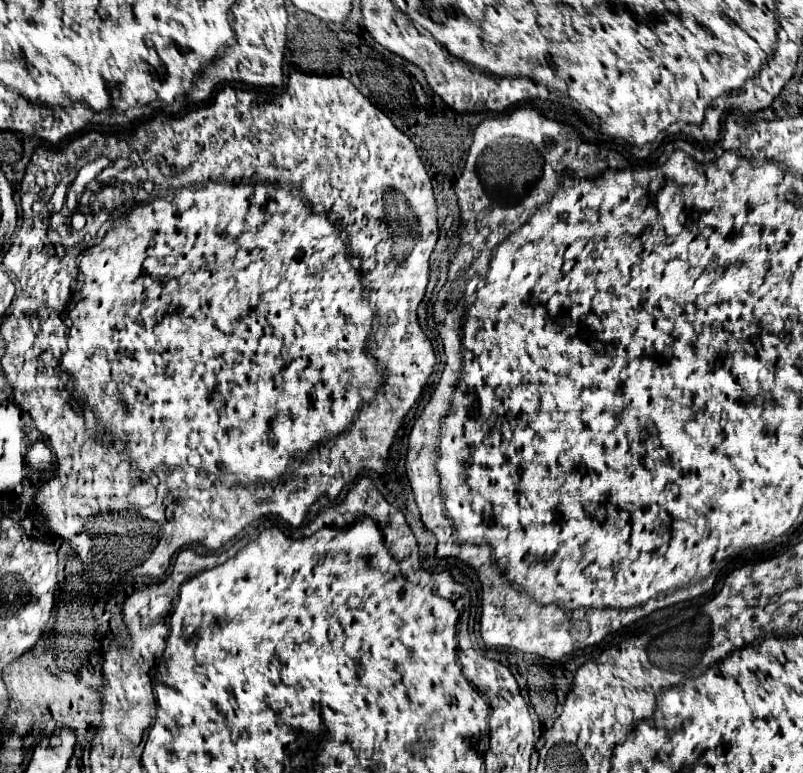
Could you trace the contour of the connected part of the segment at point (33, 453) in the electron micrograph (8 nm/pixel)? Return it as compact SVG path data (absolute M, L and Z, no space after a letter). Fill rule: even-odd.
M36 441L34 445L30 445L30 449L26 453L26 465L34 471L52 471L50 449L42 441Z

